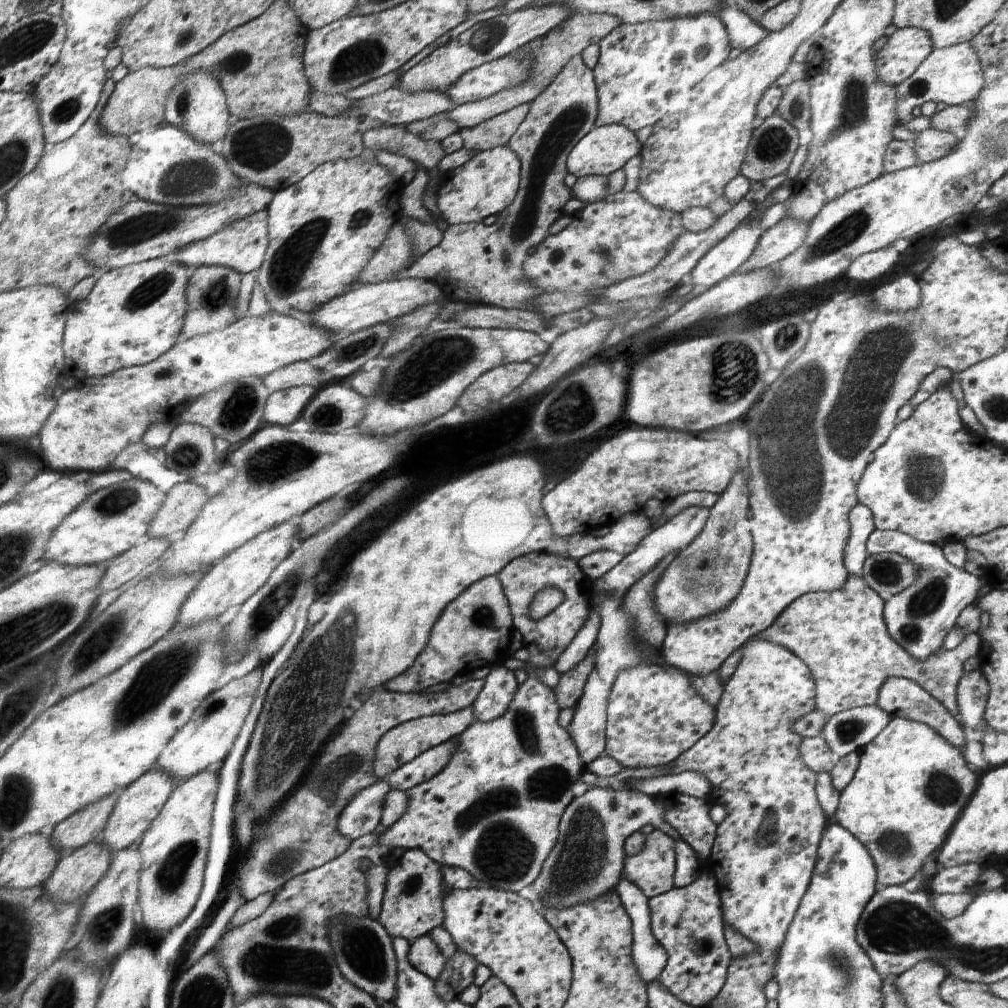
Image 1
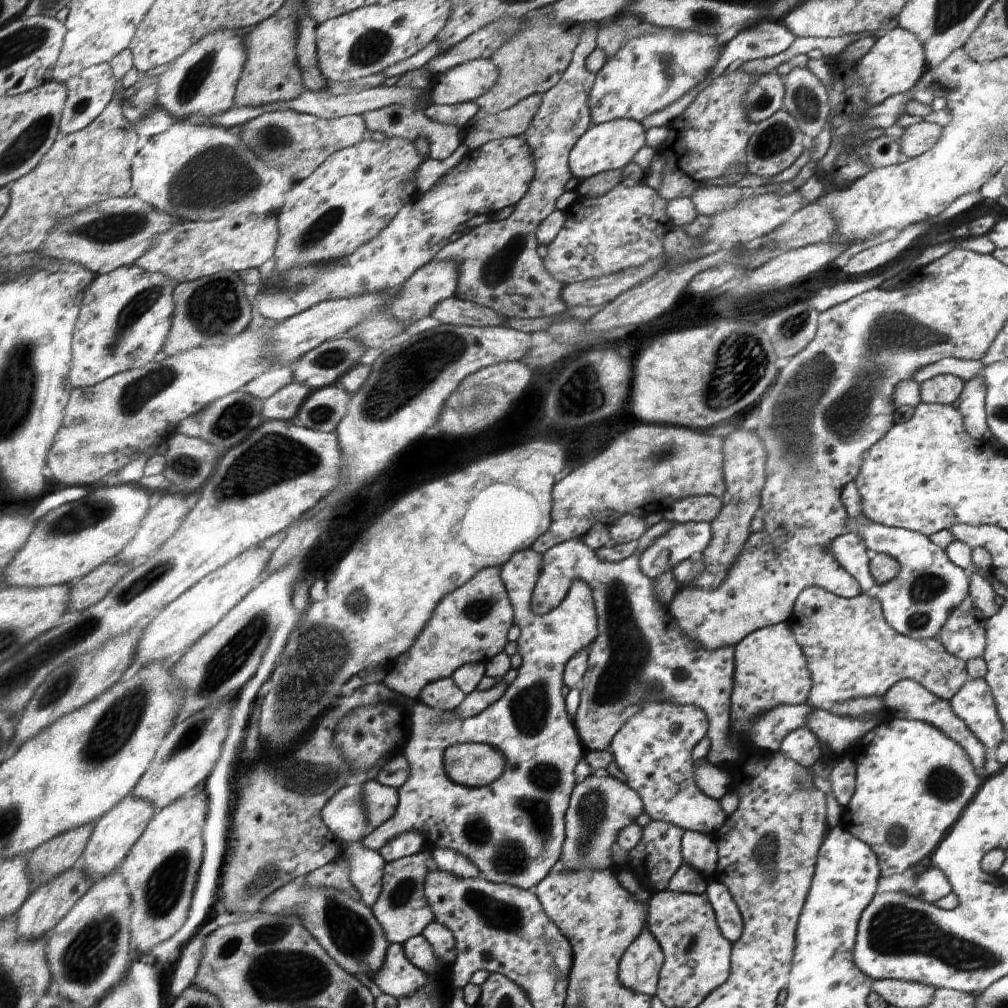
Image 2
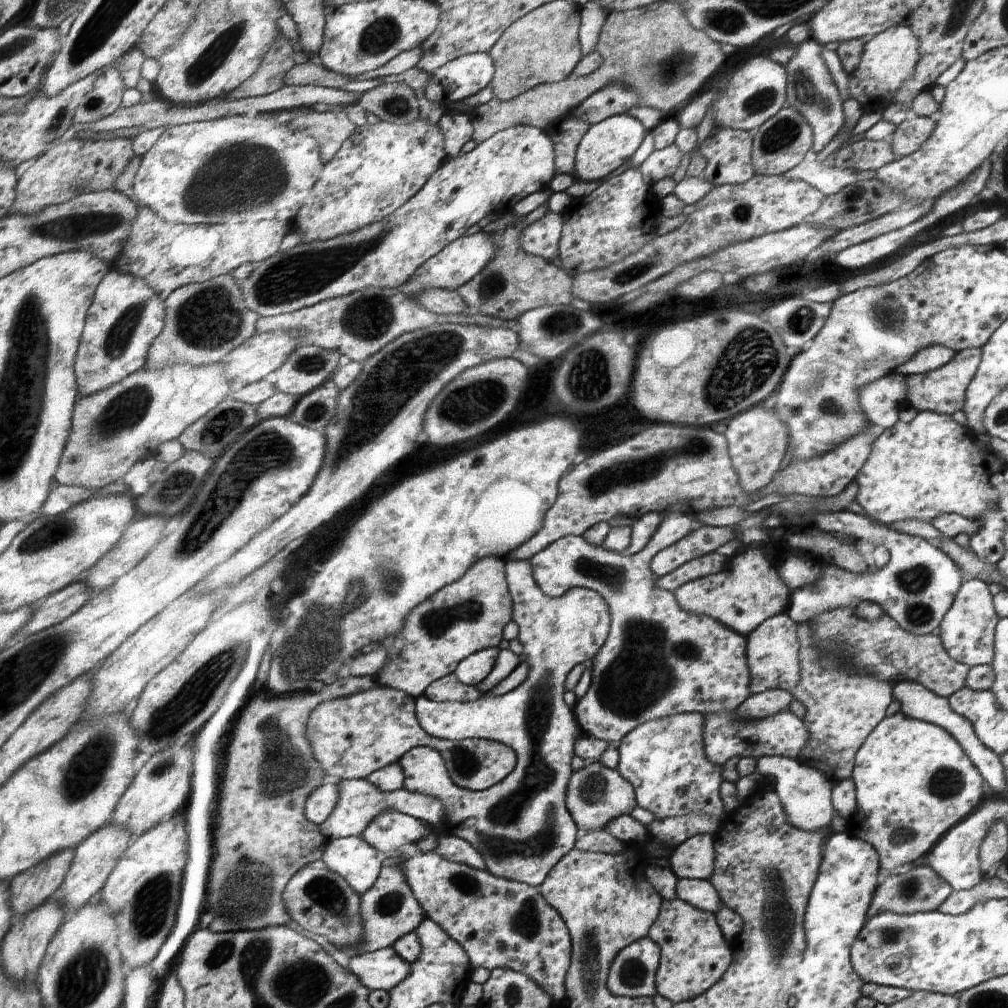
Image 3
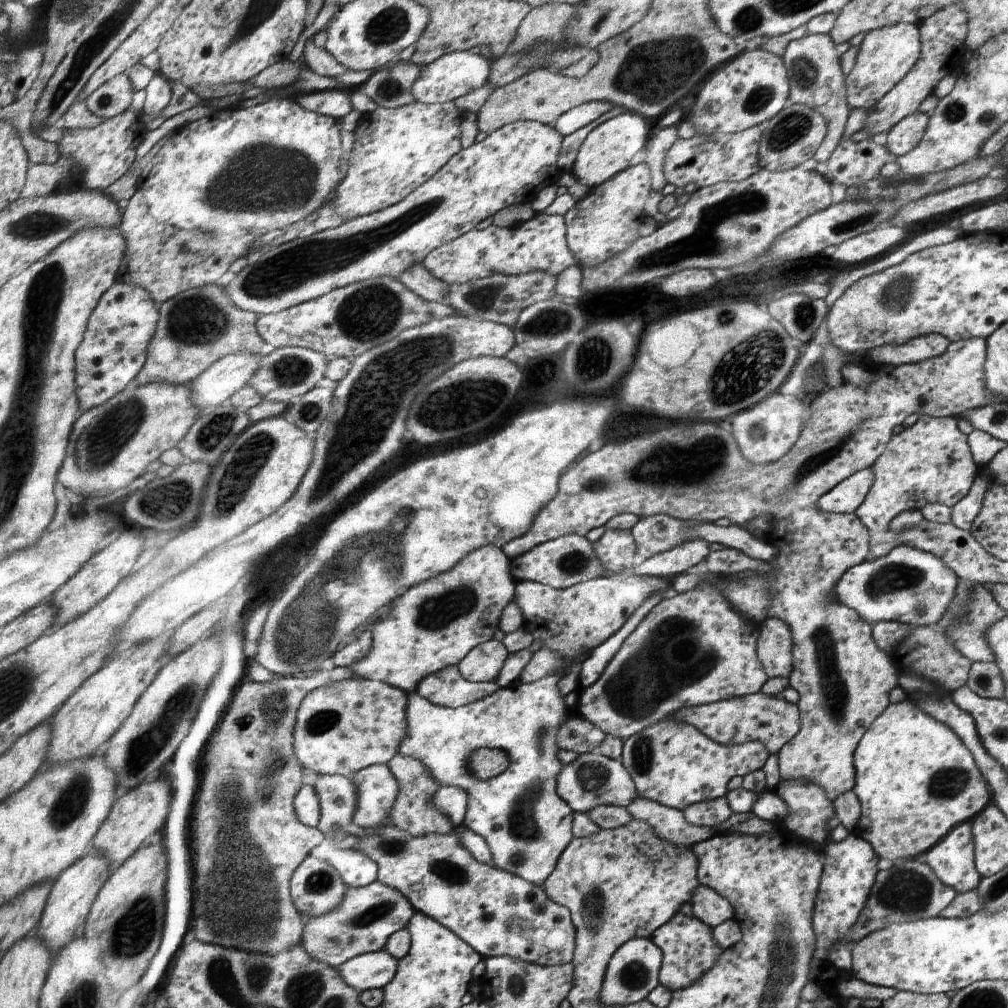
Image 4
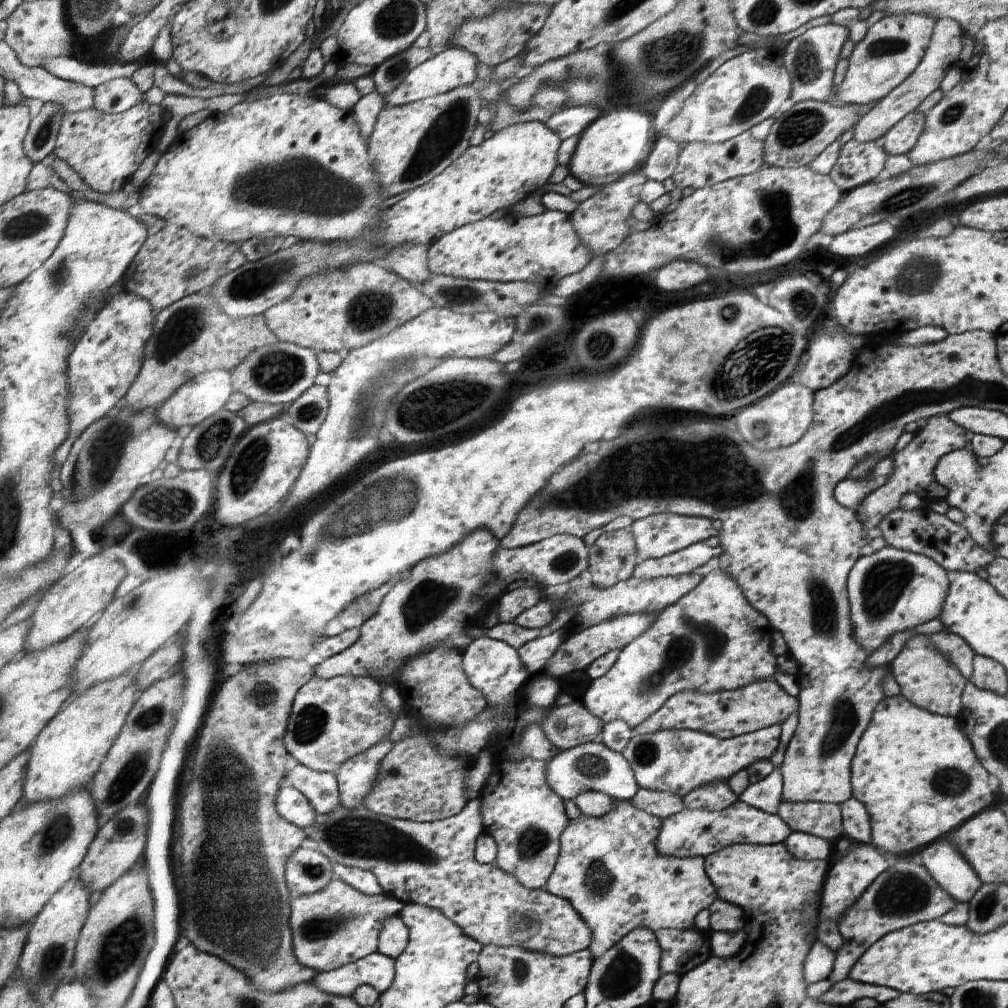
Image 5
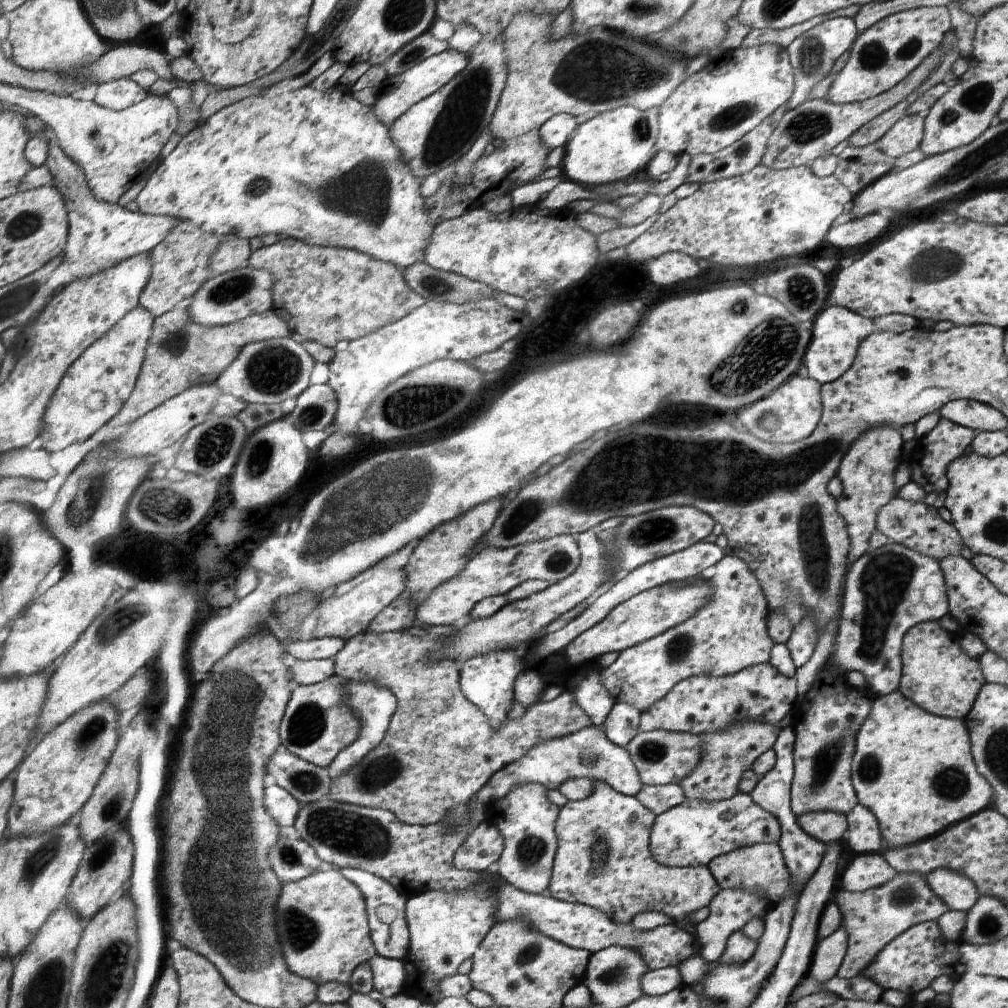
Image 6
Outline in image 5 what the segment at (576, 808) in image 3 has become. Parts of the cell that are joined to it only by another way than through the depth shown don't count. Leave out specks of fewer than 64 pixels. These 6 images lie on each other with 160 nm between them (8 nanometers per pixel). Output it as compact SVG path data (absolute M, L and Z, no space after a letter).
M589 742L564 749L547 762L549 785L564 800L574 800L588 791L604 793L616 801L631 801L640 792L633 767L622 753L610 750L602 742Z

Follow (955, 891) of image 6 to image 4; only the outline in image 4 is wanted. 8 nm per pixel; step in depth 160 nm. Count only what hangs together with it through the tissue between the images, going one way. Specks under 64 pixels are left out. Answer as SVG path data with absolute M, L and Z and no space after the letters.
M971 822L955 826L921 857L934 874L957 894L966 894L982 878L975 865L975 842Z

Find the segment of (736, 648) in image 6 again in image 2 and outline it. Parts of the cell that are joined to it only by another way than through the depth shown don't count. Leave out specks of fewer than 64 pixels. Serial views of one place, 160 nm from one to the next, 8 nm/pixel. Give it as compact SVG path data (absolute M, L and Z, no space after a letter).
M662 520L652 525L645 534L638 539L637 553L621 562L606 562L600 555L584 542L584 539L572 538L554 546L547 553L541 555L541 573L537 579L536 589L533 591L533 610L537 614L548 614L563 602L568 589L577 580L582 580L592 588L593 598L596 600L597 615L599 616L600 633L589 650L589 671L584 674L580 683L581 702L574 718L574 727L581 735L582 742L588 750L602 751L608 748L613 738L622 730L626 722L640 714L646 708L646 702L668 702L678 706L696 706L708 716L708 738L712 743L707 754L708 763L716 767L725 768L739 759L740 749L732 744L730 732L730 704L734 688L734 646L722 646L714 650L704 650L689 638L669 612L668 606L661 602L657 594L657 583L649 578L641 568L641 556L646 548L652 546L662 534L672 530L672 522Z

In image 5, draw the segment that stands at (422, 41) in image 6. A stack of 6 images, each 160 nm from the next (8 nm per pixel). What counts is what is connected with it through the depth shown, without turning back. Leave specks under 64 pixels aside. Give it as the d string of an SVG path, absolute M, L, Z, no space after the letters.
M410 47L396 56L389 58L384 64L377 66L370 74L375 84L375 89L383 98L390 94L403 82L408 72L420 66L430 57L434 56L428 48L422 49Z

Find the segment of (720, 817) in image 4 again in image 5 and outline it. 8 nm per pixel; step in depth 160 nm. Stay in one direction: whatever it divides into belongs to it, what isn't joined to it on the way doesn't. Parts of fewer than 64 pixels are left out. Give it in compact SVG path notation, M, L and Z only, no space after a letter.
M720 781L707 787L698 787L683 796L684 805L690 809L721 811L738 800L726 781Z

